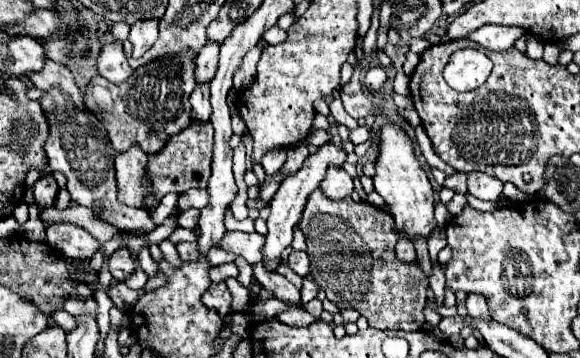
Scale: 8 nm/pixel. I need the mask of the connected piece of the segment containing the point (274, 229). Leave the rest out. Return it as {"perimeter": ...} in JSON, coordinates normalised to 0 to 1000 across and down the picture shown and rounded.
{"perimeter":[[[562,394],[548,427],[534,433],[521,472],[503,489],[503,494],[493,494],[483,517],[483,528],[476,534],[472,556],[466,561],[466,606],[462,606],[462,656],[459,656],[459,684],[455,684],[455,740],[459,751],[476,751],[483,735],[486,735],[486,701],[503,679],[503,645],[507,645],[507,628],[517,617],[517,601],[524,589],[524,573],[528,573],[528,556],[531,545],[552,517],[552,506],[559,500],[559,483],[562,483],[562,466],[572,455],[572,461],[590,461],[597,450],[597,427],[586,422],[572,394]]]}

